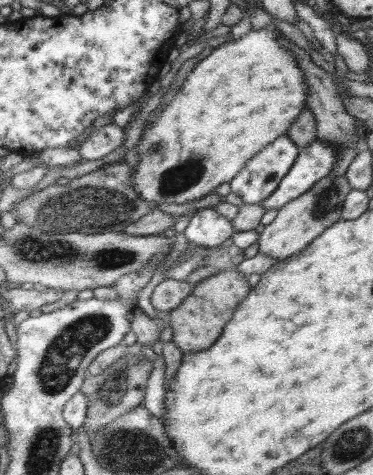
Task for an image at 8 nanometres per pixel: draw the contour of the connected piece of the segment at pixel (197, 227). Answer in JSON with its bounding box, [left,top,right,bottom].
[183,208,235,248]

